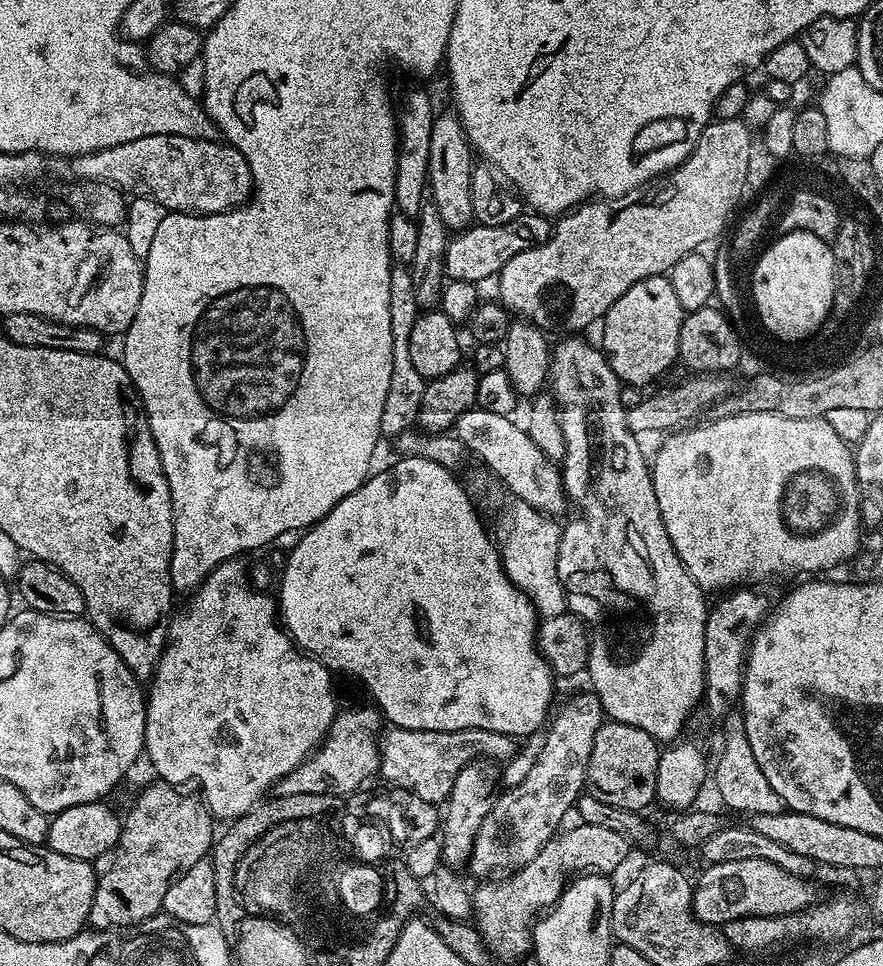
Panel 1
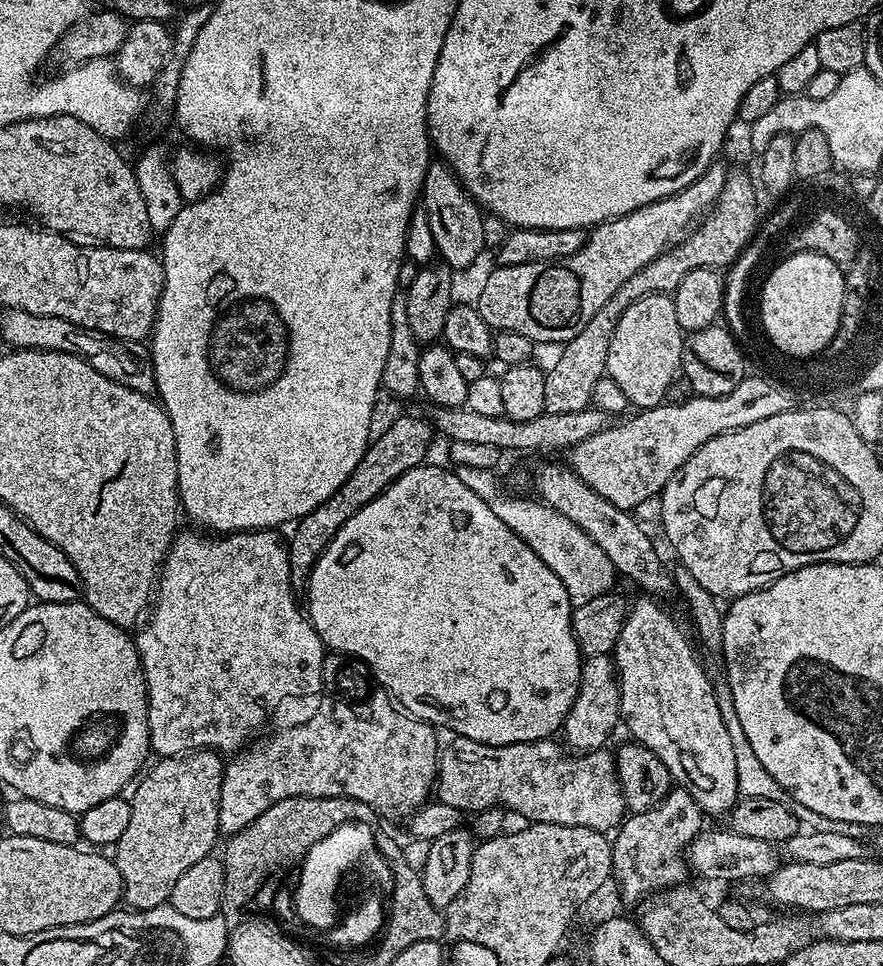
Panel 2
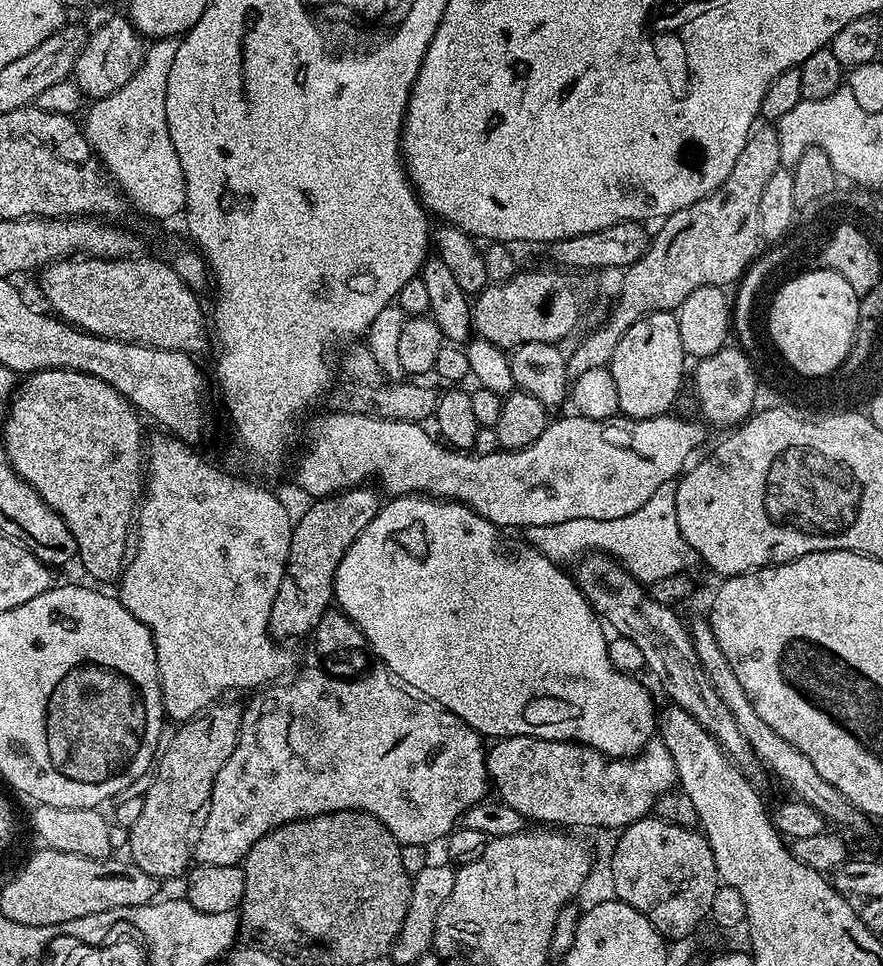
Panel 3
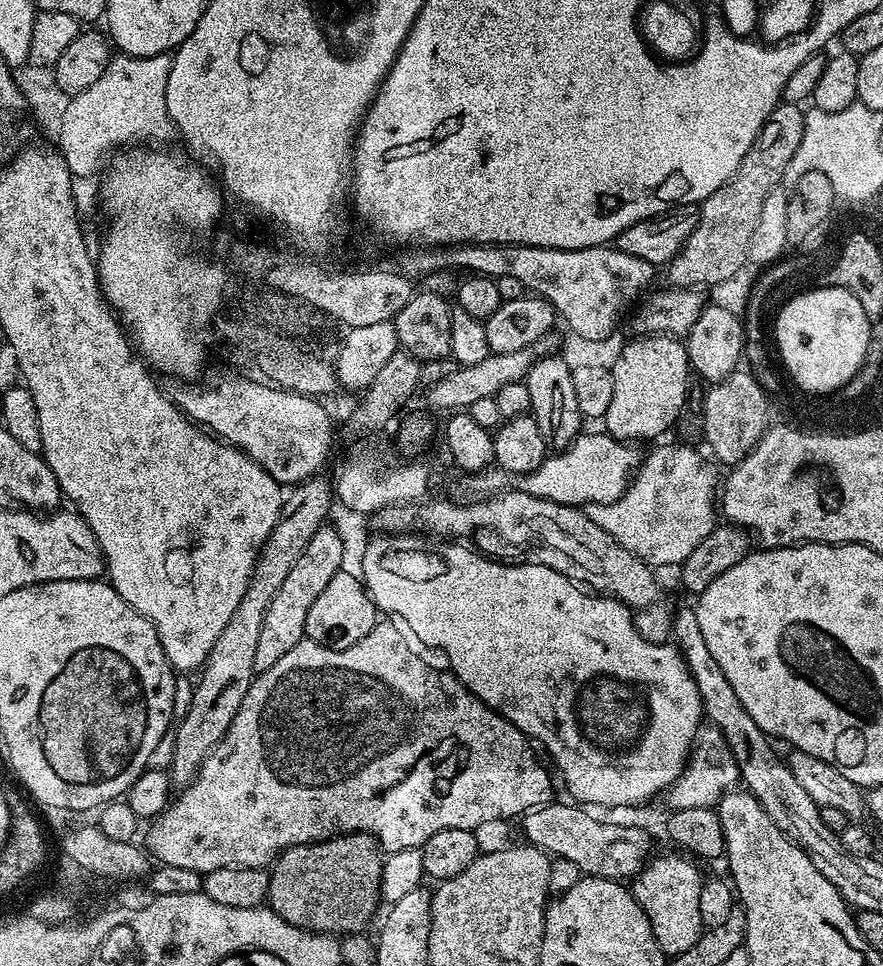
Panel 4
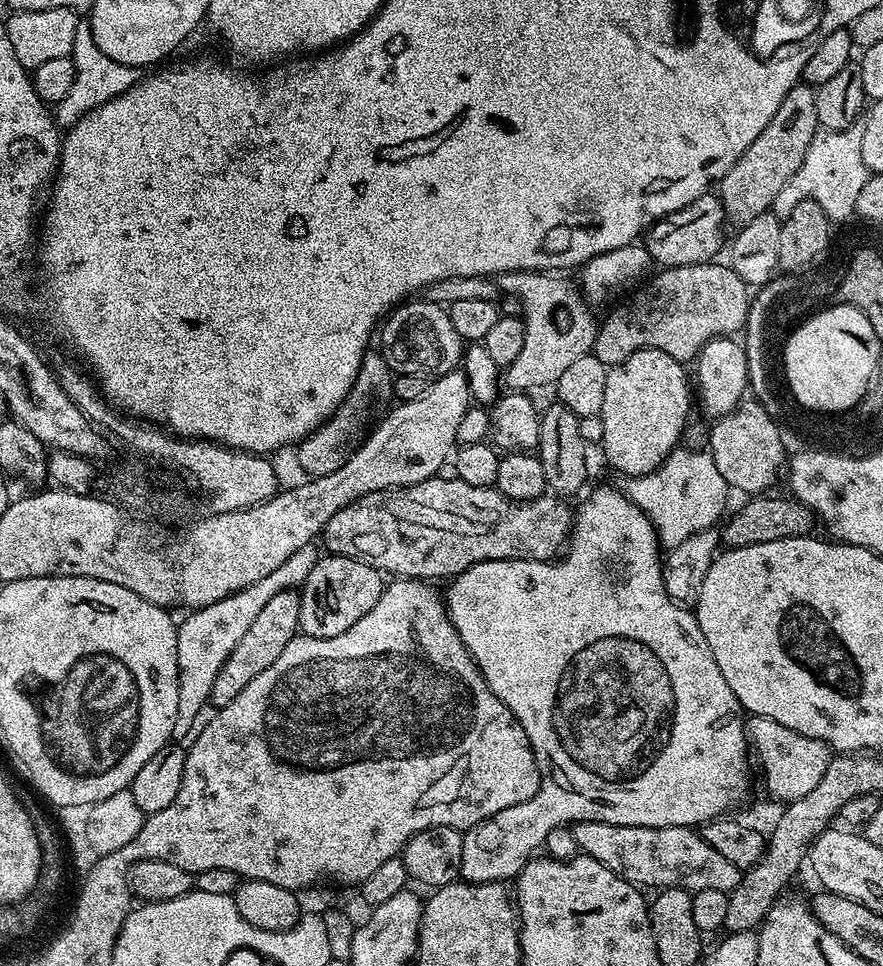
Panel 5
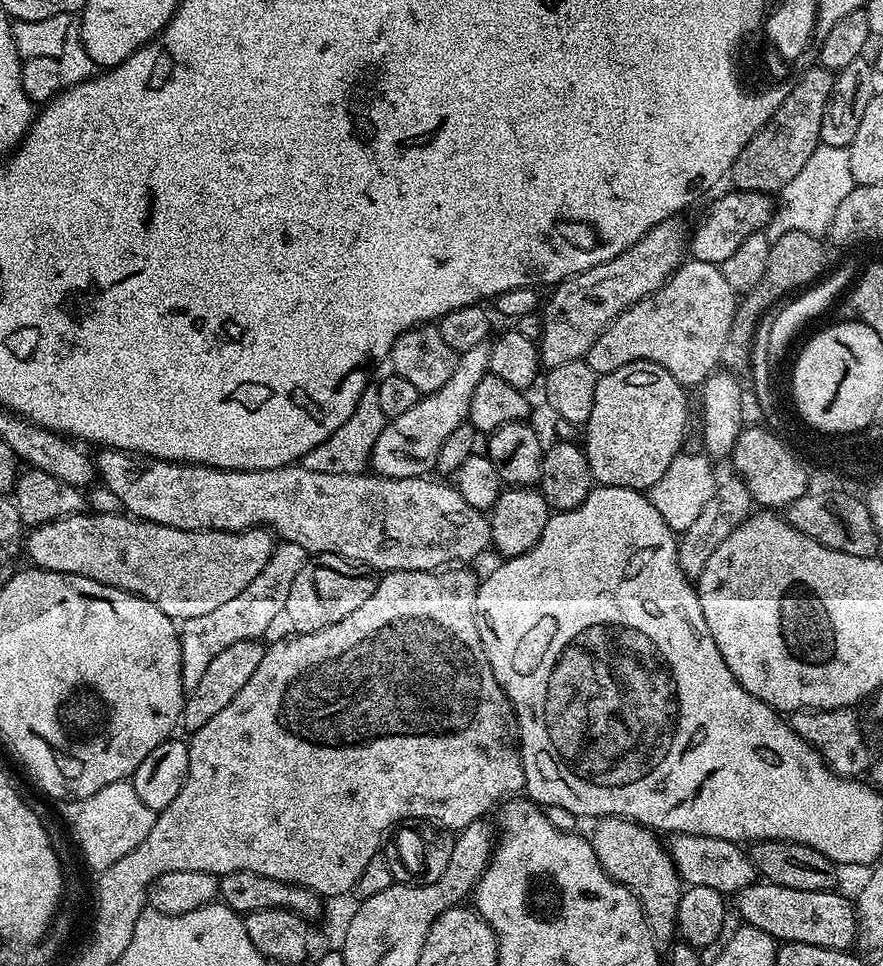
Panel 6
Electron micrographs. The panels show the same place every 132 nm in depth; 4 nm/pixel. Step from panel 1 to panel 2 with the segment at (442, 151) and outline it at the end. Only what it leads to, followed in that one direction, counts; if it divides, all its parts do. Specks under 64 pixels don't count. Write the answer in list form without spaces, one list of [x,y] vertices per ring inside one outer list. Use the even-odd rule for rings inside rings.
[[[429,163],[424,179],[422,207],[426,212],[427,221],[430,222],[430,231],[434,236],[436,256],[449,268],[453,270],[468,268],[479,258],[480,252],[485,251],[482,238],[482,222],[484,221],[482,209],[465,192],[464,187],[456,179],[455,172],[447,164]]]

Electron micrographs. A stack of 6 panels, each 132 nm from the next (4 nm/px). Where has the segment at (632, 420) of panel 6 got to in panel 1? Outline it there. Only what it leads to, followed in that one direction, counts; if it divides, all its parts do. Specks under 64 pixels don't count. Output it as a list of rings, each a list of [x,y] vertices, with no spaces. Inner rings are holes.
[[[651,276],[634,282],[614,306],[602,317],[604,344],[602,351],[614,374],[625,385],[645,386],[656,380],[680,355],[680,327],[685,318],[683,306],[674,294],[669,277]]]

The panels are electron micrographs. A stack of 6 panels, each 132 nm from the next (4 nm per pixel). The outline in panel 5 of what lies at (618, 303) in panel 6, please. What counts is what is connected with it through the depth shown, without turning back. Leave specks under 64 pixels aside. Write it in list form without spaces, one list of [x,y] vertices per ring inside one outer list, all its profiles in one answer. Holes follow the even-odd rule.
[[[521,272],[499,277],[498,283],[505,293],[519,294],[522,298],[524,311],[522,351],[502,372],[503,383],[511,391],[528,394],[533,391],[531,388],[555,385],[578,358],[593,351],[598,320],[597,317],[592,317],[593,309],[589,301],[573,281],[572,285],[568,280],[556,279],[560,278],[539,272]]]

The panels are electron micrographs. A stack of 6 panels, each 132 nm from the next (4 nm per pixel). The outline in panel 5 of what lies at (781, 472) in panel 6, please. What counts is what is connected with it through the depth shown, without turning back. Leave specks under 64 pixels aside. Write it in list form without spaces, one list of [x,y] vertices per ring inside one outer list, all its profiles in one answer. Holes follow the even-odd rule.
[[[755,398],[745,399],[729,416],[715,421],[707,447],[729,489],[748,494],[762,494],[765,484],[776,474],[776,466],[786,461],[786,451],[773,416]]]

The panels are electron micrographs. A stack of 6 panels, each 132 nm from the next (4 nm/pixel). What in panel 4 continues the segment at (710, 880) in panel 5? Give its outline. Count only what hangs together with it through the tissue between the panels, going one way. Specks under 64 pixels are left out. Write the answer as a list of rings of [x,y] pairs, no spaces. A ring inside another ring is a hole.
[[[553,802],[525,813],[520,822],[525,841],[547,852],[549,857],[561,856],[566,862],[574,862],[574,866],[586,876],[628,882],[644,869],[654,852],[651,836],[642,829],[623,829],[622,826],[594,822],[581,806],[567,803]]]

